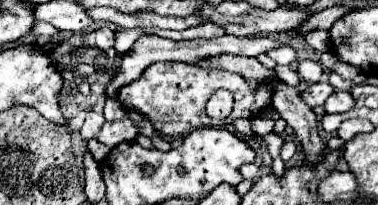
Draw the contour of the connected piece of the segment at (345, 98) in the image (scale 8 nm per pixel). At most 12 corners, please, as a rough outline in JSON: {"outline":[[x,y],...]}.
{"outline":[[349,91],[333,93],[325,101],[327,113],[345,113],[353,107]]}

